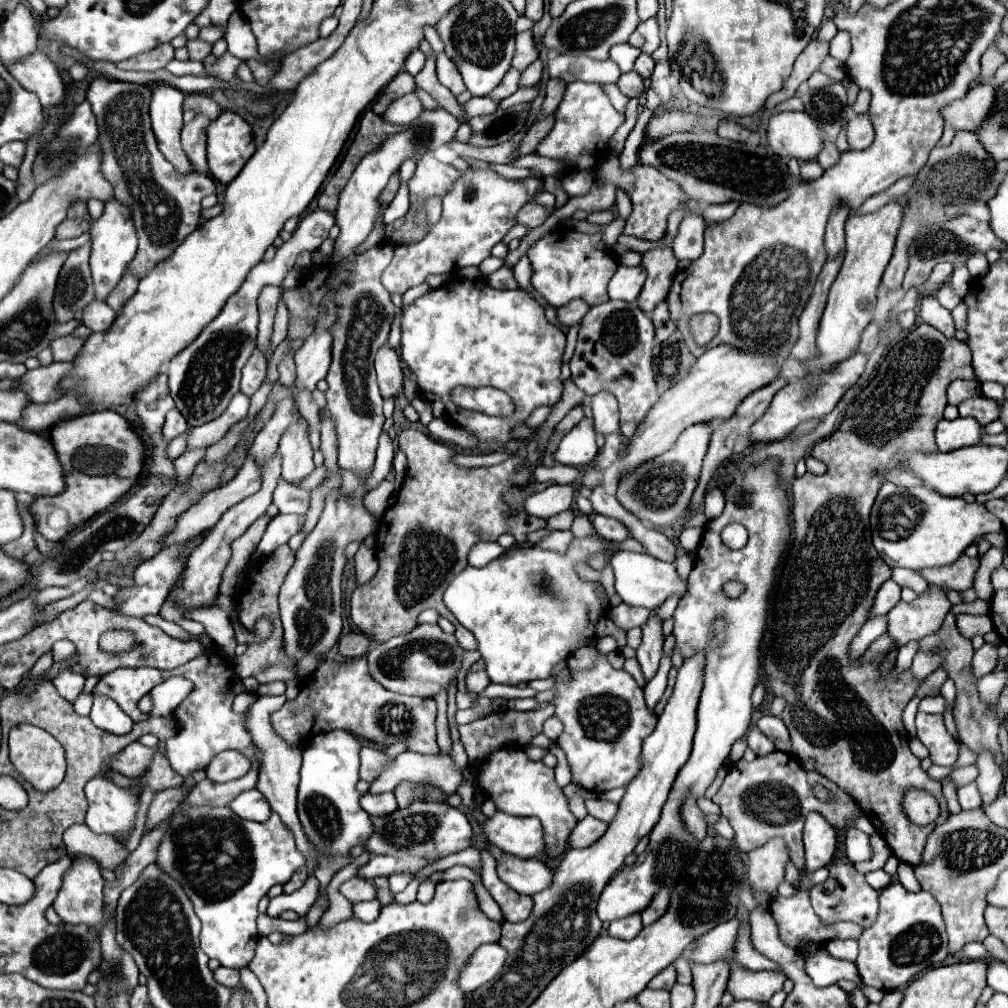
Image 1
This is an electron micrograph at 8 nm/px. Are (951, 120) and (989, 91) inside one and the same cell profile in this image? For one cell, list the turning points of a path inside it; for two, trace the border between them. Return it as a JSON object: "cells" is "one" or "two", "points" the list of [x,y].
{"cells":"one","points":[[970,103]]}

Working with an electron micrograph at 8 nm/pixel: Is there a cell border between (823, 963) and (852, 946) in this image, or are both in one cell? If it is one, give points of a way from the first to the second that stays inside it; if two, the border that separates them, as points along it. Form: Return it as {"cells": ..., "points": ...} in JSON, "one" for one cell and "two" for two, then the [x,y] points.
{"cells":"two","points":[[825,951],[828,952],[828,954],[834,956],[834,958],[839,958],[840,960],[848,960],[848,962],[855,963]]}

